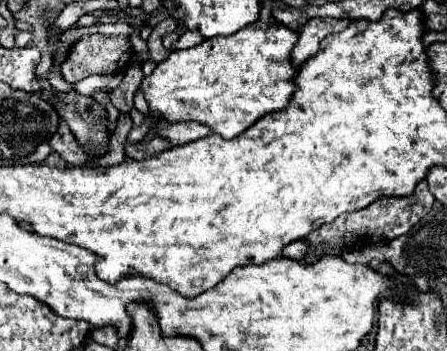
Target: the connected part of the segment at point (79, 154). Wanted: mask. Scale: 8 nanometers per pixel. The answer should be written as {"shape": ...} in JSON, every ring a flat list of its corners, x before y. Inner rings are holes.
{"shape":[[60,121,56,133,48,139,48,145,70,165,84,165,90,161,90,155,84,151,82,145,78,145,76,137,68,129,66,121]]}

